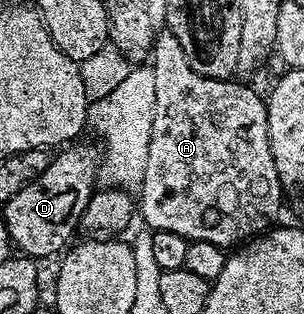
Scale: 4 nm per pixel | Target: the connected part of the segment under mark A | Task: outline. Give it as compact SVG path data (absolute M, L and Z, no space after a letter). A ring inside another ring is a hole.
M168 28L163 29L163 34L161 31L155 37L152 69L156 76L156 112L152 122L152 144L148 146L148 168L144 172L144 180L140 187L140 193L142 193L142 198L140 194L140 218L150 225L147 227L151 231L176 232L190 242L207 242L223 248L237 247L255 236L267 233L279 221L277 218L278 213L282 210L284 187L278 178L276 164L272 160L272 148L268 140L266 103L263 95L260 96L256 91L241 86L238 80L200 76L200 72L196 72L196 68L192 68L192 64L188 64L188 56L184 56L184 48L180 48L180 40L176 40L176 36Z

